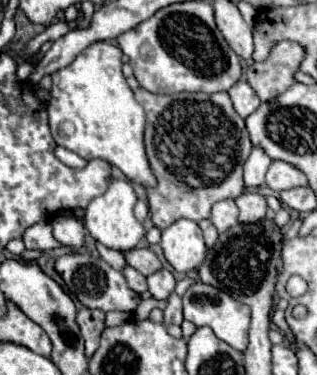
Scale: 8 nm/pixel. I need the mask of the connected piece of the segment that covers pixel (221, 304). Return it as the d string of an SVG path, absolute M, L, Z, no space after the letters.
M202 282L192 284L182 296L182 300L184 300L186 320L194 322L196 326L210 326L220 340L226 340L232 348L238 348L240 352L242 348L246 348L246 332L250 326L250 308L246 308L246 304L236 302L232 296L226 296L226 292L218 288L210 288L208 284Z

